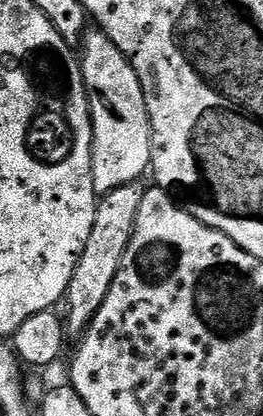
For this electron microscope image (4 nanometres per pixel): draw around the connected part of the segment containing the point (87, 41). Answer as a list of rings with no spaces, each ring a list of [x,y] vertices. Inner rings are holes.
[[[91,27],[81,38],[83,53],[79,69],[87,88],[87,106],[91,109],[91,174],[96,194],[117,187],[136,184],[151,164],[151,124],[141,91],[141,79],[129,59],[97,27]]]

